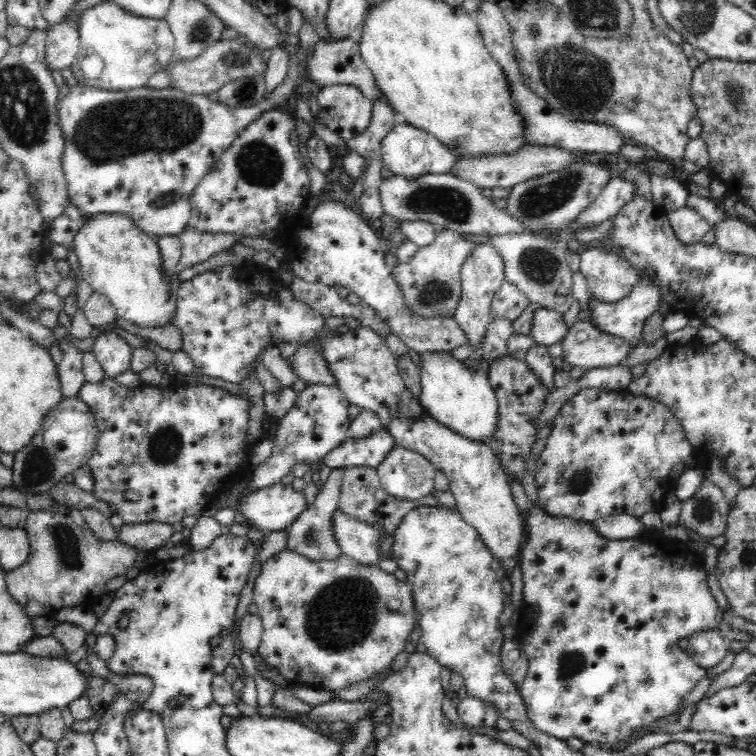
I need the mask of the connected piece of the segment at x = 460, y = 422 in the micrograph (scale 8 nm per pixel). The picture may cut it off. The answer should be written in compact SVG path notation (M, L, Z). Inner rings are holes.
M450 351L417 352L420 394L418 399L426 412L450 430L478 442L488 442L496 428L498 417L494 389L488 382L487 373L471 369L464 361L456 359Z

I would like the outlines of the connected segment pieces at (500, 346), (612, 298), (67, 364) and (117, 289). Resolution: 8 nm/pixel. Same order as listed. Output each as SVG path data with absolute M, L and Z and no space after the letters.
M501 316L493 318L488 325L481 347L474 349L472 356L476 360L494 360L506 355L506 340L512 335L512 320Z
M588 247L579 255L579 271L588 282L588 295L598 303L623 301L640 278L638 269L630 266L628 259L622 259L620 255L604 253L598 247Z
M67 335L58 340L57 344L63 356L57 368L62 400L74 398L85 382L82 375L83 352L72 345L72 340Z
M124 213L92 214L85 217L84 224L76 230L72 238L72 248L77 256L79 274L87 282L93 292L104 294L117 310L117 316L128 320L140 328L148 326L166 326L172 318L172 310L177 294L168 294L170 279L164 277L160 262L160 253L156 238L146 234L136 223Z

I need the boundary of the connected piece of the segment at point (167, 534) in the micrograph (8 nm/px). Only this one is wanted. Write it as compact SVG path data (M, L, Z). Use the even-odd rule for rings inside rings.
M144 523L124 525L120 530L118 542L134 547L140 552L156 551L168 546L175 531L172 525Z

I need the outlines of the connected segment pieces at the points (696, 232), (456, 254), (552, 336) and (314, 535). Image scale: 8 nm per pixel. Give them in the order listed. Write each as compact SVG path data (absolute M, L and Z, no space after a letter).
M684 206L667 213L671 227L680 242L692 244L701 242L711 226L692 207Z
M446 229L436 234L432 244L419 248L407 263L390 267L392 276L402 289L402 293L404 293L407 308L414 314L419 314L424 318L454 316L455 310L460 304L460 298L462 298L461 268L477 246L473 241L464 238L462 234Z
M543 308L534 310L530 334L532 340L542 346L552 346L558 340L562 340L568 330L562 317L553 310Z
M332 468L314 504L304 510L295 522L287 528L288 550L293 550L308 559L315 559L316 561L332 561L342 555L333 534L333 513L339 506L344 471L344 468Z

